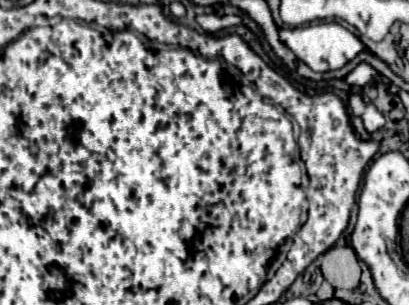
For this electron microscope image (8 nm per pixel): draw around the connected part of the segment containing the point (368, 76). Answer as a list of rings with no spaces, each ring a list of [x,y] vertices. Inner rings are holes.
[[[358,63],[348,75],[346,75],[346,81],[350,83],[350,85],[366,85],[366,83],[370,83],[370,81],[376,81],[376,83],[382,83],[384,79],[376,73],[376,69],[372,69],[372,67],[368,67],[368,63]]]

